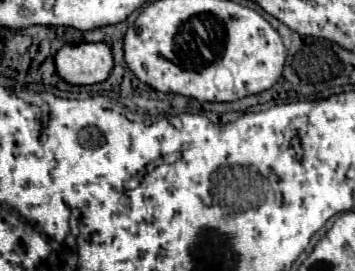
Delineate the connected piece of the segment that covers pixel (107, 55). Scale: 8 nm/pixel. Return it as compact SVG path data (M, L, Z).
M66 44L56 54L56 72L68 84L104 82L114 66L112 52L106 44Z

